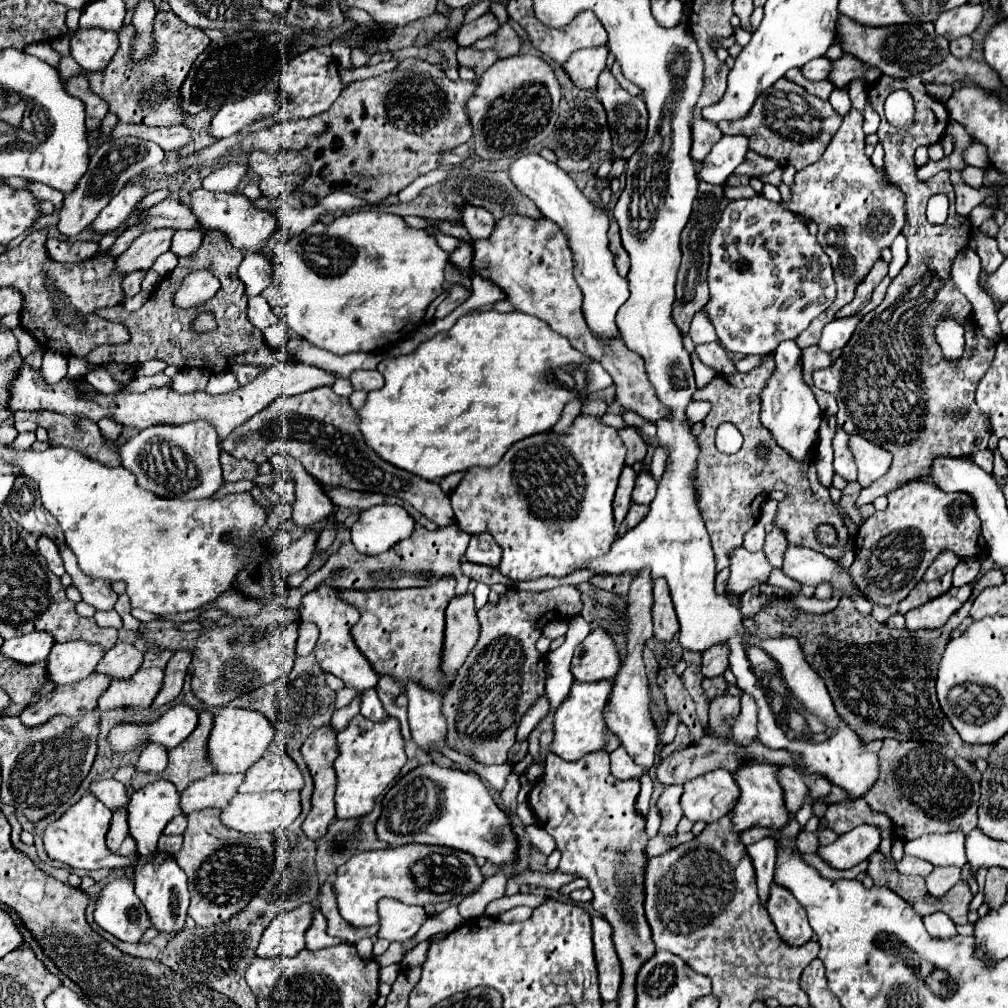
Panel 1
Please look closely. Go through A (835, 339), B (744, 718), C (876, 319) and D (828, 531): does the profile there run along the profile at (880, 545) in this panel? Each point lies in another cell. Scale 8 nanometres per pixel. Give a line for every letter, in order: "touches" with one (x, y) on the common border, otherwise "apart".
A: apart
B: apart
C: touches (904, 483)
D: apart

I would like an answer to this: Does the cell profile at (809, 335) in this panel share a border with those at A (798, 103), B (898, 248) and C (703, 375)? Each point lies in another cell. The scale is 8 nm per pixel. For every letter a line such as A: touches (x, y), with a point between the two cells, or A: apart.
A: touches (825, 149)
B: touches (894, 239)
C: apart

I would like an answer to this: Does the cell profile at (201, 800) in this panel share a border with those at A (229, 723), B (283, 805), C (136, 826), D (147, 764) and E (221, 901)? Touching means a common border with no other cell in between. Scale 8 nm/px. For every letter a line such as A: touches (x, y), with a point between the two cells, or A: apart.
A: touches (228, 773)
B: touches (229, 801)
C: touches (180, 803)
D: apart
E: touches (203, 809)

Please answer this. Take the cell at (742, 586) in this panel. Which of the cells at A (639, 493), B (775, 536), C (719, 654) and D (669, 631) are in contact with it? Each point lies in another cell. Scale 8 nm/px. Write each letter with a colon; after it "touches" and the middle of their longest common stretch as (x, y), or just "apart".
A: apart
B: touches (768, 559)
C: apart
D: apart

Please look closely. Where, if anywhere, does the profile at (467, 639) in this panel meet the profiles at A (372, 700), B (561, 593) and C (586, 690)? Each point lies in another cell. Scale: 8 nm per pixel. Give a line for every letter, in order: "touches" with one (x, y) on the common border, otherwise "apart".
A: apart
B: touches (471, 647)
C: apart

